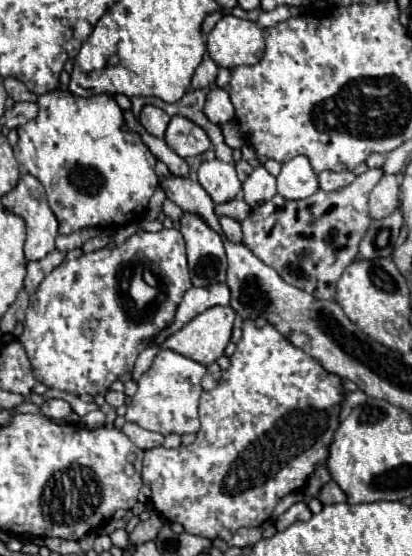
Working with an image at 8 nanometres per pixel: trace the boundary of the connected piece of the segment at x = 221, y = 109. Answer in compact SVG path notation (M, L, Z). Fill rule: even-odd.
M212 86L208 96L206 96L204 114L214 124L226 124L226 122L234 120L234 106L230 102L228 92L218 88L218 86Z

